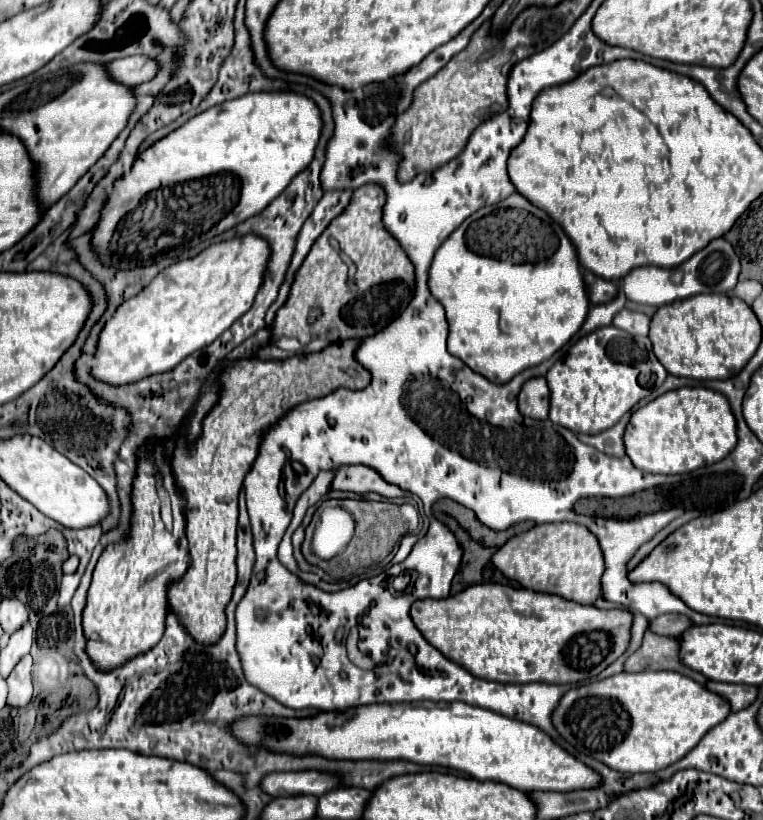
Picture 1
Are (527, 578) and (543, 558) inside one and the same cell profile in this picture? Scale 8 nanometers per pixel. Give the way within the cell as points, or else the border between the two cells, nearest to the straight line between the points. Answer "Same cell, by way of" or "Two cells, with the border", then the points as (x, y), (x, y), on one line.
Same cell, by way of (530, 563)

